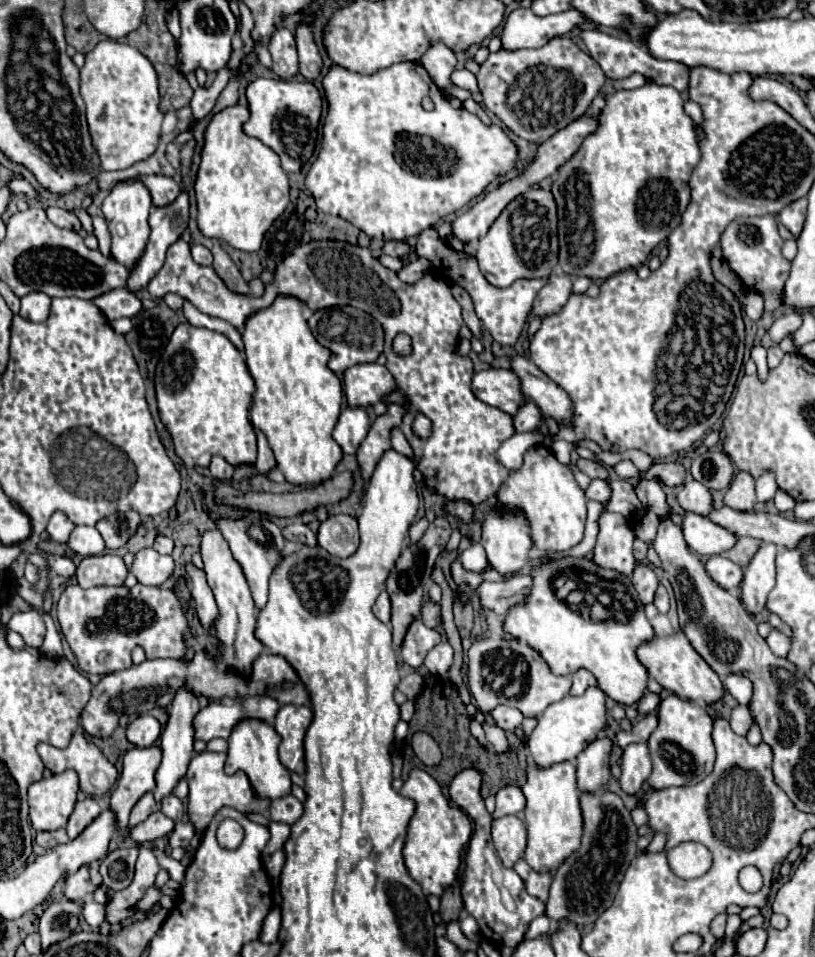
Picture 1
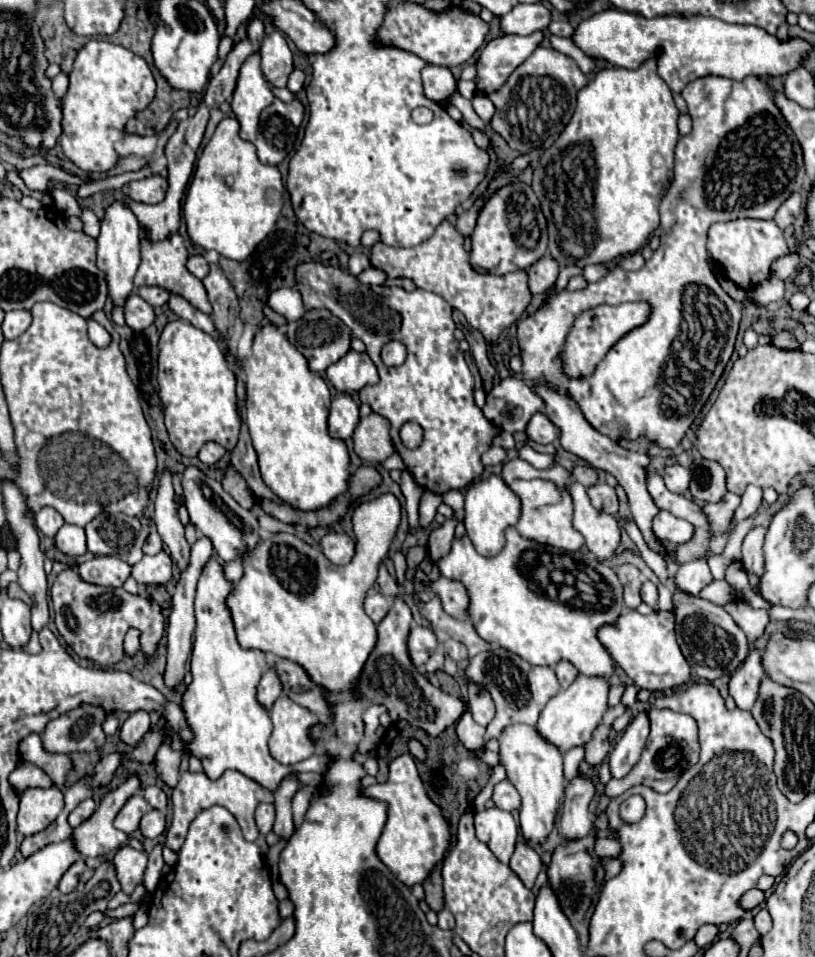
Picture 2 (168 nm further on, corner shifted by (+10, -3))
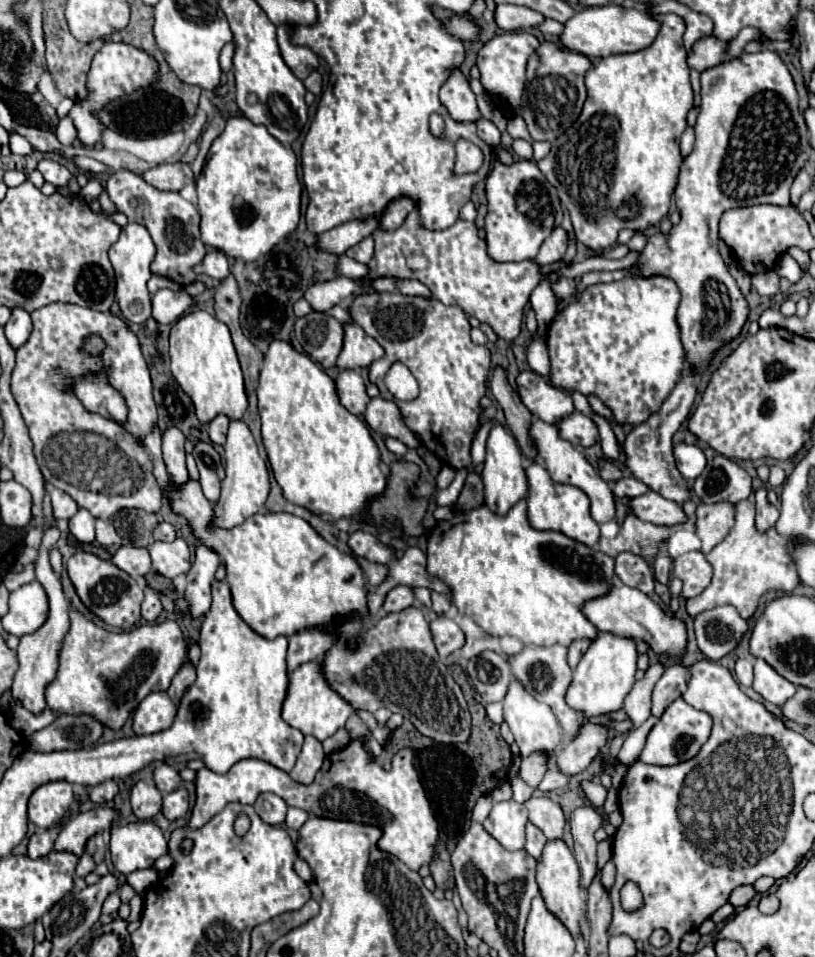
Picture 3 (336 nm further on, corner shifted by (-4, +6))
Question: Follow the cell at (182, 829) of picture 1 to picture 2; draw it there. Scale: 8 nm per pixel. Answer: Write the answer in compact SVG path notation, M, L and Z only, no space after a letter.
M156 846L152 852L150 852L150 860L148 860L148 868L144 872L144 878L142 878L142 886L148 890L148 892L154 892L160 878L162 878L162 866L164 866L164 860L162 860L162 846Z

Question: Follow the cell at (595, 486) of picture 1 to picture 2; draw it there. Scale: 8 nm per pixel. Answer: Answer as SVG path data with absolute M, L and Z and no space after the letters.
M598 482L588 488L588 496L592 500L592 506L596 510L602 510L606 514L616 514L618 512L618 496L612 486L606 482Z

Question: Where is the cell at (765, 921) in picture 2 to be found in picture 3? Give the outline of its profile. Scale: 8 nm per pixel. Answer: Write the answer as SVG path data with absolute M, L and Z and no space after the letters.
M764 895L762 901L760 901L760 905L758 905L758 909L762 913L776 913L778 907L780 907L780 901L778 901L776 895Z

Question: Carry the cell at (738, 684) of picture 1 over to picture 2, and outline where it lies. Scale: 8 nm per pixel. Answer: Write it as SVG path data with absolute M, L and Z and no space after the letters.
M756 650L752 654L754 656L748 656L744 666L740 666L740 670L736 670L734 676L730 678L730 696L736 700L738 708L742 710L752 710L760 680L766 676L762 668L762 658L760 658L762 652Z

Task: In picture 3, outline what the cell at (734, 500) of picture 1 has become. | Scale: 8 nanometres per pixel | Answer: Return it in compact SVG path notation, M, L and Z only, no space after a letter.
M712 503L712 505L698 505L696 509L696 533L702 539L702 553L710 553L714 545L718 545L732 529L736 517L734 503Z

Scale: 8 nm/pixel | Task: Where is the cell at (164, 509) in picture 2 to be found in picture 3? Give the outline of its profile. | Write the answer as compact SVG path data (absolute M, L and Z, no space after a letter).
M168 429L162 437L162 453L164 463L170 473L170 483L174 487L184 487L188 481L188 469L186 469L186 455L184 455L184 435L180 429Z

